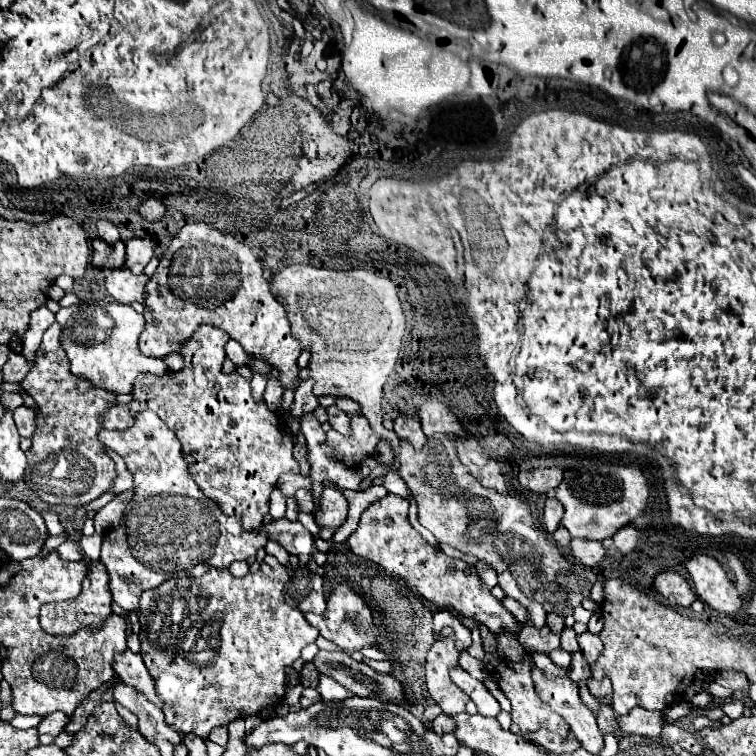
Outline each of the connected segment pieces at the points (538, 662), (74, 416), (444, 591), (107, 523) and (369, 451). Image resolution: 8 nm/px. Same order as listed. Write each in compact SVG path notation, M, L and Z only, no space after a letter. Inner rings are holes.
M537 651L537 653L531 653L531 657L525 657L523 661L507 661L503 659L499 665L495 665L495 671L493 671L493 679L495 683L499 685L499 689L505 693L505 697L511 701L511 717L513 717L513 725L511 725L511 733L521 733L521 735L531 735L531 733L537 733L539 729L549 729L561 737L567 735L569 727L567 723L555 713L551 711L549 707L545 707L545 703L539 699L539 695L535 693L535 681L531 677L531 669L533 667L539 667L543 669L543 673L551 675L551 677L567 677L569 675L569 667L559 667L555 665L547 653L543 651Z
M57 323L45 331L43 343L37 351L37 363L25 377L25 381L47 379L47 403L37 405L37 431L31 437L31 449L25 453L27 469L23 481L51 507L79 507L105 493L115 477L115 463L107 457L105 447L97 441L97 431L101 429L99 415L115 403L115 395L95 387L85 377L71 375L69 359L59 345L59 331L61 327ZM61 457L65 459L65 467L69 467L67 475L57 473Z
M385 495L381 501L369 505L359 521L355 533L351 534L347 544L351 551L358 557L365 557L381 565L387 573L399 575L411 587L419 591L419 595L439 609L455 609L467 617L473 617L477 623L489 627L495 635L501 629L519 631L519 623L511 613L501 605L499 599L491 595L489 589L479 581L475 567L469 567L461 559L447 557L445 553L431 547L407 521L409 503L401 495Z
M123 491L119 495L115 495L115 499L111 503L107 503L103 509L99 509L95 513L95 531L97 533L105 533L107 529L115 529L123 517L123 511L125 511L125 505L129 503L131 499L131 491Z
M365 417L351 419L351 435L327 431L327 447L331 449L331 459L355 471L361 467L361 463L367 457L373 455L377 443L379 443L379 435L371 431Z

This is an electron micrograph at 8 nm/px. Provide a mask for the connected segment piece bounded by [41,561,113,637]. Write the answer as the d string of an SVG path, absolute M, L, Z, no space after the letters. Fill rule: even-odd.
M93 563L89 565L89 573L83 581L83 591L79 597L71 599L71 601L61 601L61 603L47 603L41 609L41 627L45 633L55 635L55 637L65 637L65 635L73 635L83 627L99 627L103 625L103 621L111 615L111 593L109 593L109 579L107 579L107 571L103 567L103 563Z

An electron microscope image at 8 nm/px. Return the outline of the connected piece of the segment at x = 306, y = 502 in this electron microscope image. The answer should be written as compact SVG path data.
M299 489L295 493L295 499L297 499L299 511L303 511L303 513L311 513L313 511L313 497L311 497L309 489Z

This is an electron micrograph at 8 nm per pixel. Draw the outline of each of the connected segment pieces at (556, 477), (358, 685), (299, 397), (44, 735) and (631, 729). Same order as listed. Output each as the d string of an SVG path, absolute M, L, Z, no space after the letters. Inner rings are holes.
M545 467L545 469L531 469L531 471L523 471L517 475L521 487L537 493L537 495L545 495L549 491L553 491L561 479L563 479L563 469L561 467Z
M319 651L313 663L329 677L339 681L343 687L347 687L353 695L361 697L373 697L385 703L395 703L409 709L409 699L403 691L403 685L393 677L375 671L373 667L355 661L345 651Z
M307 379L303 381L297 389L295 389L295 401L293 405L285 411L285 415L289 417L301 417L303 413L311 413L319 403L317 403L317 397L311 393L313 389L313 381Z
M51 713L51 715L43 717L43 721L37 727L41 745L51 745L53 739L65 729L67 721L69 721L69 717L65 713Z
M633 709L629 715L617 717L619 735L643 735L643 737L659 737L663 727L663 713L661 711L647 711L647 709Z

